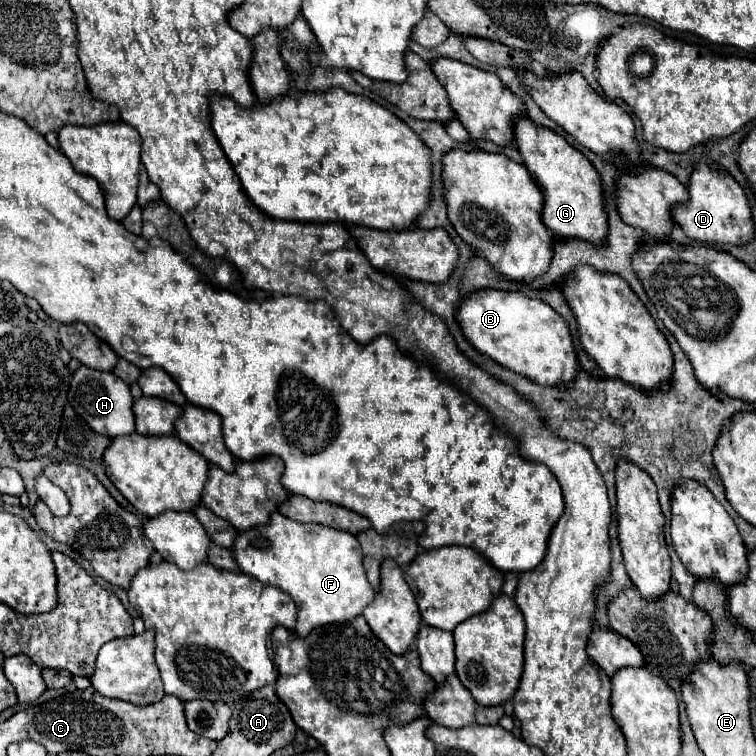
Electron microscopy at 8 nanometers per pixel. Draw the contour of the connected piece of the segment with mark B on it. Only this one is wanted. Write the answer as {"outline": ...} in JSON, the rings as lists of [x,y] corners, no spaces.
{"outline":[[[479,292],[479,296],[463,298],[463,302],[457,310],[457,320],[463,328],[463,334],[471,340],[471,344],[477,350],[491,356],[495,362],[503,364],[505,368],[511,368],[513,372],[519,372],[521,376],[535,380],[537,384],[569,388],[573,384],[573,380],[577,378],[577,372],[581,370],[567,322],[563,320],[561,314],[557,314],[543,300],[529,298],[521,292]]]}

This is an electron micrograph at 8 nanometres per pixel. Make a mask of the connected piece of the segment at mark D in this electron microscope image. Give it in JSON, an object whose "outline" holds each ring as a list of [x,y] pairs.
{"outline":[[[701,162],[695,166],[687,190],[689,202],[675,206],[673,218],[691,240],[707,242],[709,246],[747,246],[755,238],[755,224],[747,196],[739,182],[727,170]]]}

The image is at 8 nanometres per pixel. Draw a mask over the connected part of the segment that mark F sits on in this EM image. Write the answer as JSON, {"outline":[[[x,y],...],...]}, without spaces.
{"outline":[[[277,512],[277,516],[271,516],[271,524],[241,532],[233,554],[245,574],[293,598],[297,604],[295,632],[303,638],[319,626],[355,620],[363,614],[367,604],[375,600],[375,590],[363,568],[361,544],[349,532],[323,528],[319,524],[299,524]]]}

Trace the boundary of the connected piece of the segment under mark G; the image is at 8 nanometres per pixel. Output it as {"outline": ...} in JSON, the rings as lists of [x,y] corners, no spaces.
{"outline":[[[525,116],[515,124],[515,144],[527,170],[545,194],[543,222],[553,232],[553,236],[561,240],[579,238],[595,246],[603,244],[607,240],[607,212],[603,204],[601,178],[593,164],[563,136],[549,128],[537,126]]]}

